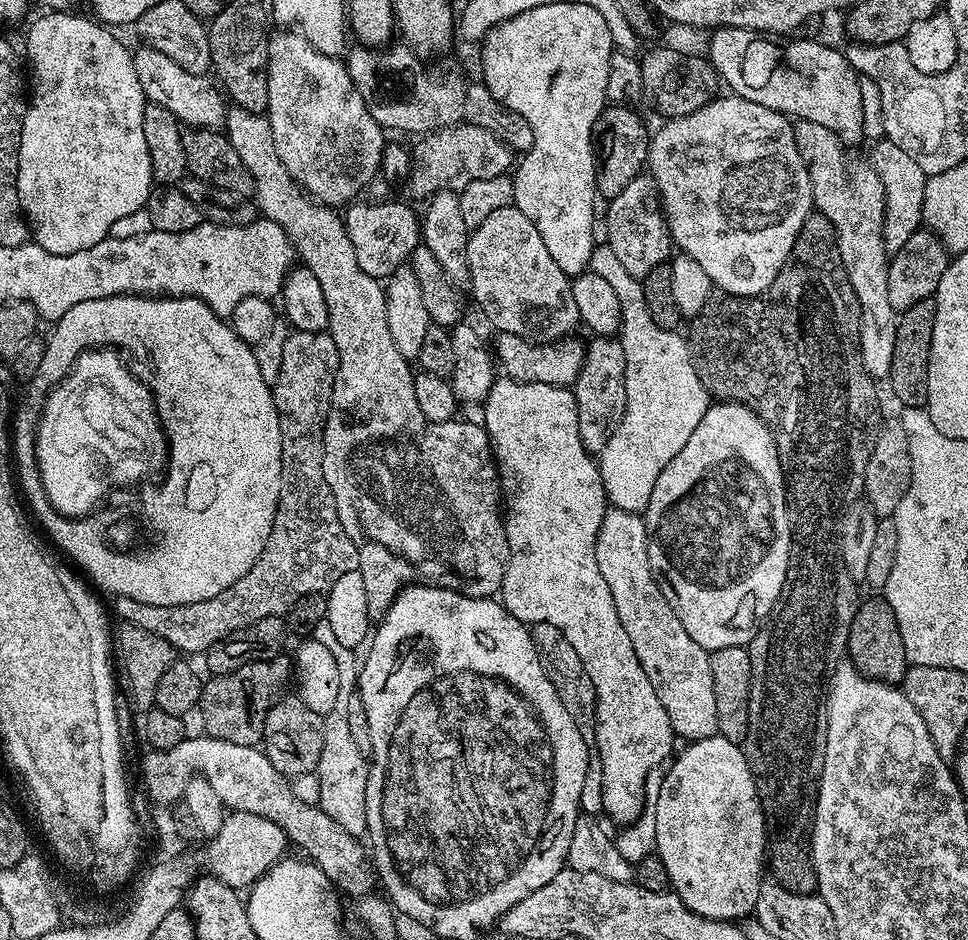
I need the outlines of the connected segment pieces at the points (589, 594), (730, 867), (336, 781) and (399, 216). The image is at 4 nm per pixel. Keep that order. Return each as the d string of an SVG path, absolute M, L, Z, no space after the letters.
M500 378L493 383L482 411L496 473L500 475L502 515L510 546L499 599L506 611L526 625L558 626L558 630L566 634L570 646L578 650L578 658L586 674L590 674L596 691L594 750L602 758L603 815L609 816L616 826L627 826L635 822L644 809L648 772L661 767L673 755L674 733L670 718L664 716L662 702L656 700L654 686L648 684L646 670L640 668L638 654L634 654L634 646L630 646L630 638L618 619L618 610L614 610L614 598L610 598L602 570L598 570L598 532L604 513L610 507L600 477L600 465L597 457L584 448L579 436L578 410L571 387L523 384Z
M717 734L691 741L679 752L667 765L662 790L658 790L655 855L660 856L660 864L672 883L671 891L694 914L725 922L739 921L739 916L751 917L760 886L766 880L766 817L743 747Z
M338 693L337 704L328 715L324 716L324 737L322 738L322 754L318 758L315 776L320 783L320 799L318 806L342 830L346 830L351 836L363 837L368 830L366 818L366 790L368 789L369 761L358 750L354 743L353 735L347 721L347 707L354 698L351 694Z
M352 202L343 213L344 228L350 234L358 266L366 274L377 278L391 276L395 268L405 265L412 251L422 242L422 220L412 208L404 204L360 204Z

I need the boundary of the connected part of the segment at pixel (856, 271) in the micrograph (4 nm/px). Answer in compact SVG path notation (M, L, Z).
M796 120L794 138L798 142L798 154L806 162L806 170L810 174L812 187L812 203L815 211L821 212L836 231L836 245L842 254L842 262L846 274L850 278L850 286L854 286L854 294L860 307L860 353L862 366L872 375L872 379L880 382L890 374L890 366L894 358L894 338L896 337L896 322L898 313L890 306L887 289L887 270L890 255L883 245L883 218L886 198L883 196L882 182L872 168L871 163L855 160L849 149L826 126L818 126L818 122Z

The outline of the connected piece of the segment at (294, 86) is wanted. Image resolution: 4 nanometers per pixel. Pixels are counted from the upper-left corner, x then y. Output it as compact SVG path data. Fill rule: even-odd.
M276 30L268 37L268 111L266 113L270 122L270 130L274 134L274 146L278 150L278 158L282 158L282 166L292 175L296 183L312 197L313 200L329 206L344 206L349 202L355 201L356 196L375 176L380 172L380 163L384 153L386 143L385 129L380 127L378 122L374 122L374 114L366 106L362 94L358 94L356 83L350 78L348 65L343 59L335 56L327 56L318 51L302 33L295 30Z

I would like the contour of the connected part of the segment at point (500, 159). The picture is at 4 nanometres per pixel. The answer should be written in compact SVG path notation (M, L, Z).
M467 122L439 128L437 132L421 135L416 148L411 149L412 169L406 177L408 192L419 202L427 201L436 192L460 193L478 178L498 178L513 167L514 152L508 143L498 139L490 130Z

